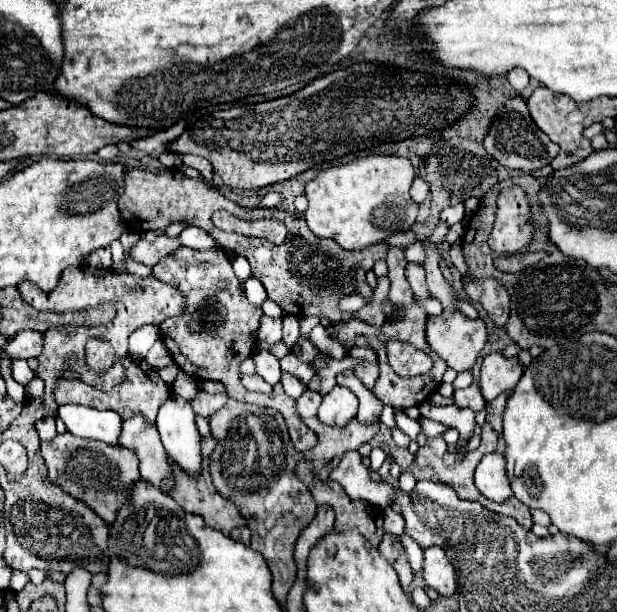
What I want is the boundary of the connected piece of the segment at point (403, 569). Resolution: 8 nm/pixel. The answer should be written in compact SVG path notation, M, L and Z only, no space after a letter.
M386 533L378 545L378 551L392 563L392 567L398 571L398 577L400 577L400 585L406 589L410 583L412 583L412 577L414 577L414 571L408 563L408 557L404 553L404 547L400 545L398 537Z

